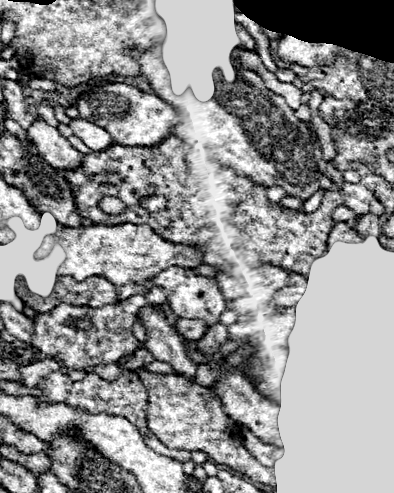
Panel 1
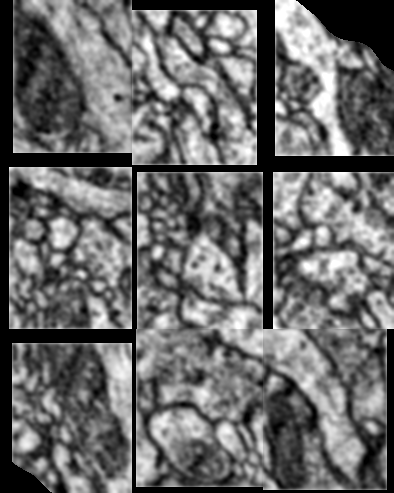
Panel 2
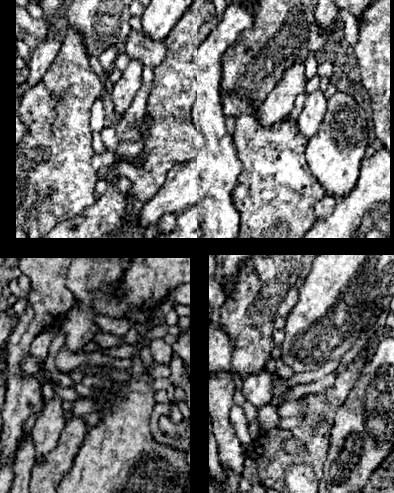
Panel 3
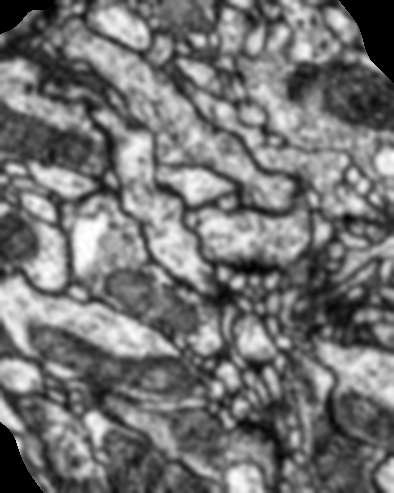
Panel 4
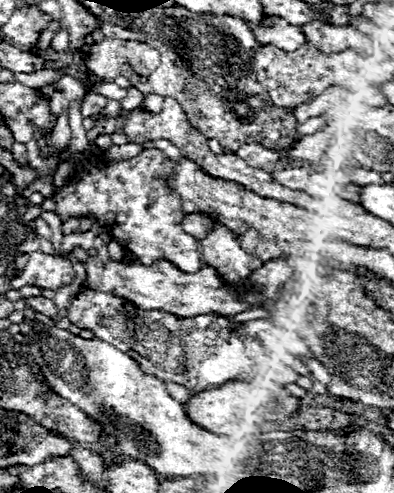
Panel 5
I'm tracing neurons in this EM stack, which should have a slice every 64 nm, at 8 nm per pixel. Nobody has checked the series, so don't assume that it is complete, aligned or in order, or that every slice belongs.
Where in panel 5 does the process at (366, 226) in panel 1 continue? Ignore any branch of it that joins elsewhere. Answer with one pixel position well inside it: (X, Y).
(1, 307)

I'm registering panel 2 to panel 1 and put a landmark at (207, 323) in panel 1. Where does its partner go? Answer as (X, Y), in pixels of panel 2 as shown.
(209, 241)

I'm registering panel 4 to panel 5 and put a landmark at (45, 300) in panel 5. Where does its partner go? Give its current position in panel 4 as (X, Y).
(231, 365)

